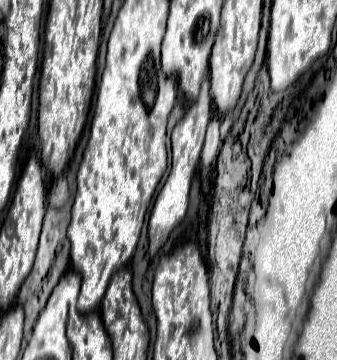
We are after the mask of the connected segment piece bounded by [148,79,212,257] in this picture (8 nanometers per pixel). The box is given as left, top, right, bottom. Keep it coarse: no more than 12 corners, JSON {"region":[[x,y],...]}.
{"region":[[210,83],[172,131],[172,169],[150,221],[150,257],[184,219],[212,117]]}

